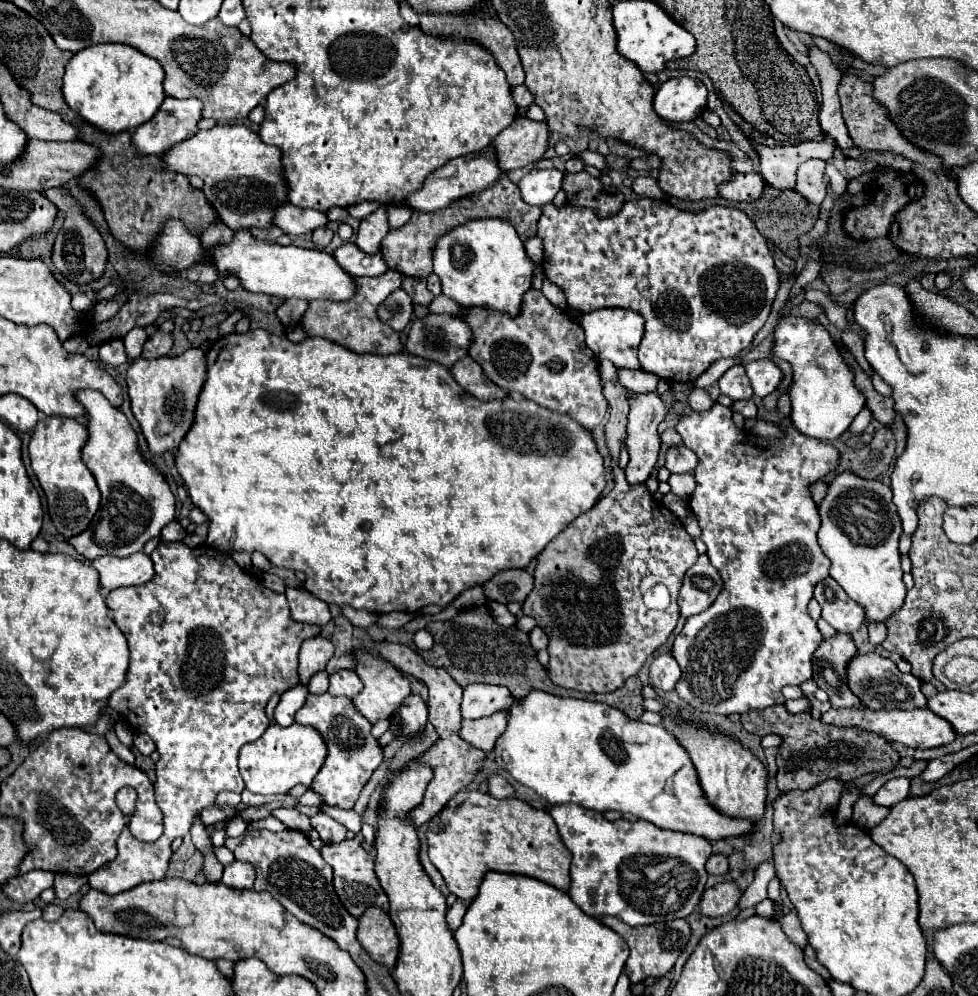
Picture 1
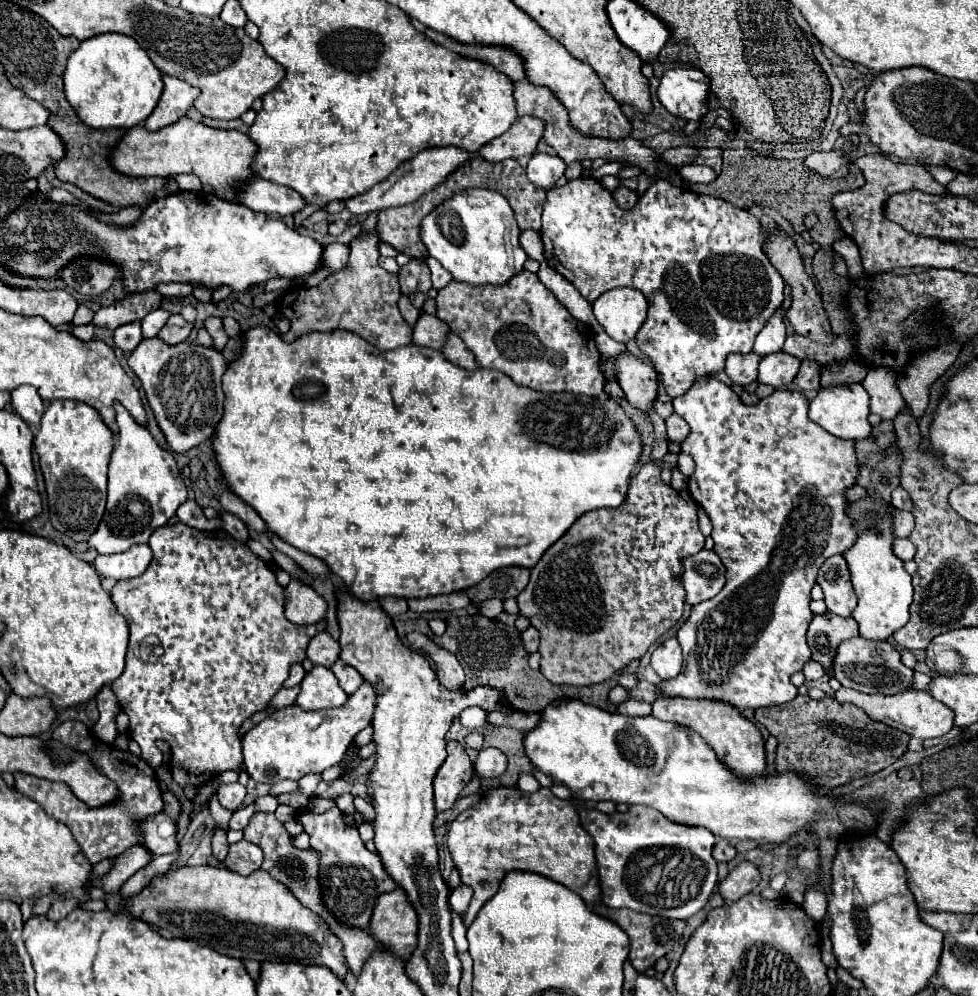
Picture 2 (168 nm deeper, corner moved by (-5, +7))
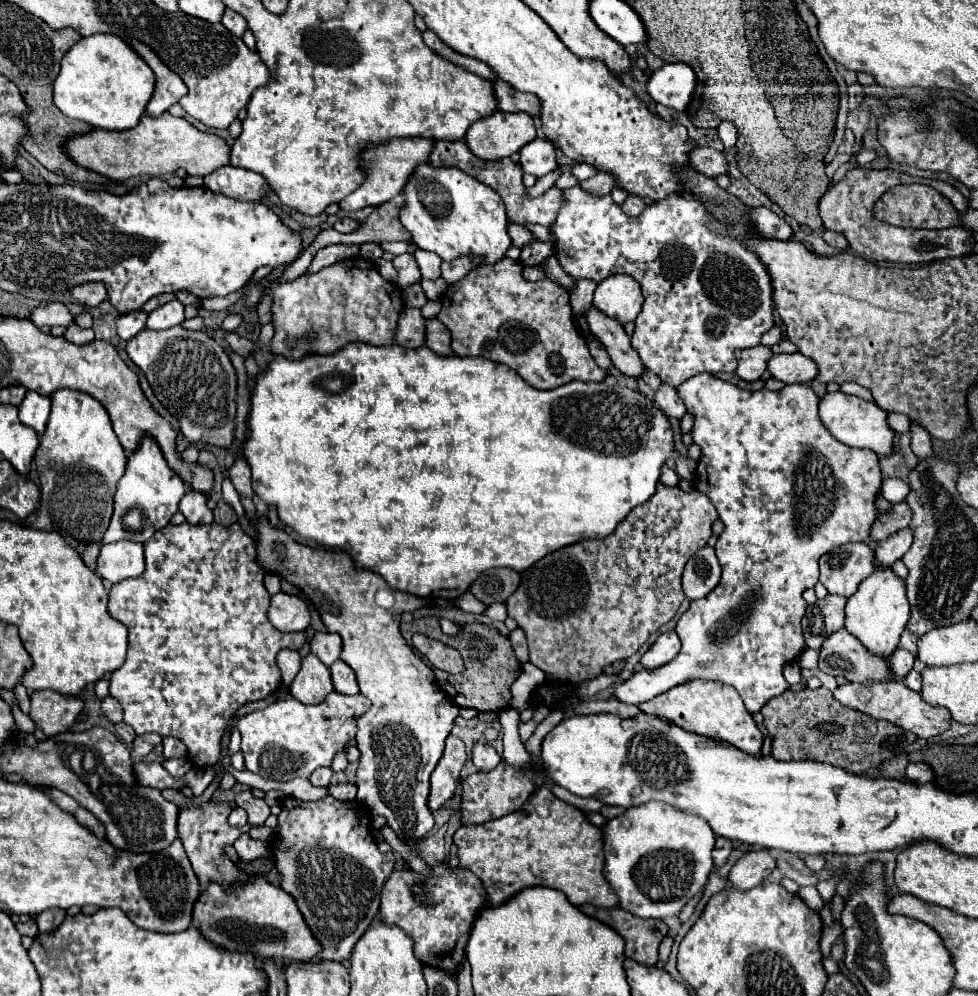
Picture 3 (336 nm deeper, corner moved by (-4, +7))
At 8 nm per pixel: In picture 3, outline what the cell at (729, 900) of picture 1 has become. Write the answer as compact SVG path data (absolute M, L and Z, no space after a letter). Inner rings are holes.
M758 850L746 852L730 870L728 882L734 890L750 890L758 886L776 866L776 858Z

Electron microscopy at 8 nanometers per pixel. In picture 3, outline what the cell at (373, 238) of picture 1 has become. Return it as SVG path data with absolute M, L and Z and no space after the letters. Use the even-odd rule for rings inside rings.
M362 256L336 262L316 274L300 276L292 282L274 284L274 280L270 280L270 288L260 288L260 284L256 284L246 290L246 304L258 304L266 292L274 296L272 322L276 332L270 342L272 352L292 360L298 360L304 354L332 354L350 342L390 346L394 344L396 320L404 308L400 288L394 282L384 280L374 262ZM336 286L346 292L344 304L336 304L330 296Z

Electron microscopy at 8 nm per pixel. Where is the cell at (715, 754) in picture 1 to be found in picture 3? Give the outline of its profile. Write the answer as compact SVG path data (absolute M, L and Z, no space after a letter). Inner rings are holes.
M690 680L686 684L680 684L678 688L672 688L648 702L638 704L638 708L644 714L664 718L688 732L704 734L714 740L724 740L742 752L750 756L760 756L762 748L762 732L758 730L752 716L746 712L742 698L732 686L720 684L720 682L708 682L708 680Z

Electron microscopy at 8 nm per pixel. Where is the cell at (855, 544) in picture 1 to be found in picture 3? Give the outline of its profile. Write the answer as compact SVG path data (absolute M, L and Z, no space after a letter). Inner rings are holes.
M876 564L872 576L860 582L860 588L846 602L846 630L854 634L872 654L890 656L900 640L900 634L910 620L910 606L906 600L906 582L900 580L888 566Z

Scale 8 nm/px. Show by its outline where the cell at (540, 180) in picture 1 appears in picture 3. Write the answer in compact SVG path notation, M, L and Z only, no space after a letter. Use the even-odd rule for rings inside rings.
M542 138L532 140L532 144L526 144L520 150L520 166L524 168L526 174L532 174L536 178L542 178L548 172L556 170L558 162L556 162L554 144Z

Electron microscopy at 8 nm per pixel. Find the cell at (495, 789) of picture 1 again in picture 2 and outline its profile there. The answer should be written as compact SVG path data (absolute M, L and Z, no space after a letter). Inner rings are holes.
M483 748L473 766L483 778L499 778L507 768L507 756L497 748Z

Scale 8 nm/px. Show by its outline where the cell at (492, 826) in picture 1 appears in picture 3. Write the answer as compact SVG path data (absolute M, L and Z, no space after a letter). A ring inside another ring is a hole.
M538 788L524 806L508 816L486 824L460 826L454 834L460 868L470 870L482 880L488 906L500 906L516 892L530 886L562 890L574 906L594 904L614 908L616 894L608 886L602 868L602 832L592 826L584 812L556 798L548 788Z

